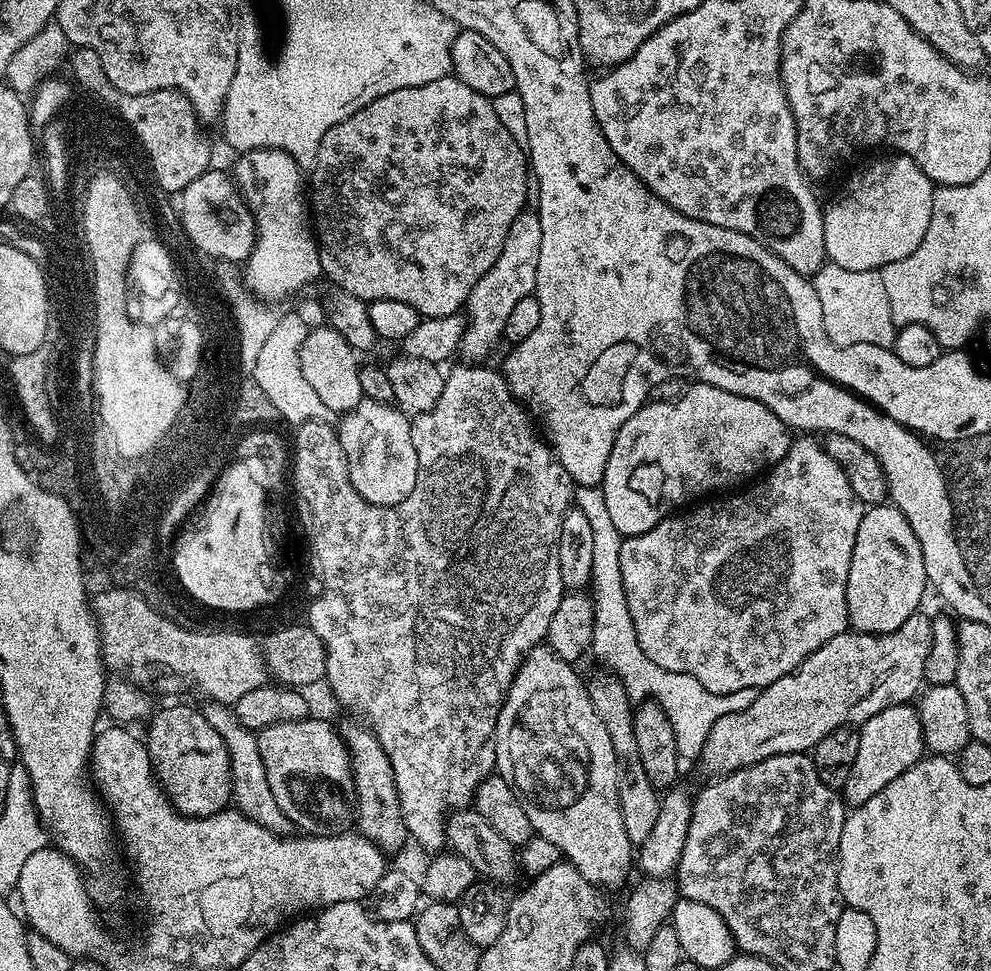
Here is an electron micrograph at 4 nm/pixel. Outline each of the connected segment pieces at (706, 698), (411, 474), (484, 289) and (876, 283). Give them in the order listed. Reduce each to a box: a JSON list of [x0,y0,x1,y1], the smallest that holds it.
[[574,487,757,761],[337,398,417,505],[458,210,542,362],[811,262,898,348]]

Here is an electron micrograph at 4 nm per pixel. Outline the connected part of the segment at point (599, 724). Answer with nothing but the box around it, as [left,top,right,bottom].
[495,646,634,890]

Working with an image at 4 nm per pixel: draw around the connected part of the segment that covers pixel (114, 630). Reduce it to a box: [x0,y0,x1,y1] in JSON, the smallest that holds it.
[91,592,269,706]

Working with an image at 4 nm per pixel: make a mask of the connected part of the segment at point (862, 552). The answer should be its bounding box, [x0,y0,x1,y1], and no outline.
[846,502,929,634]

